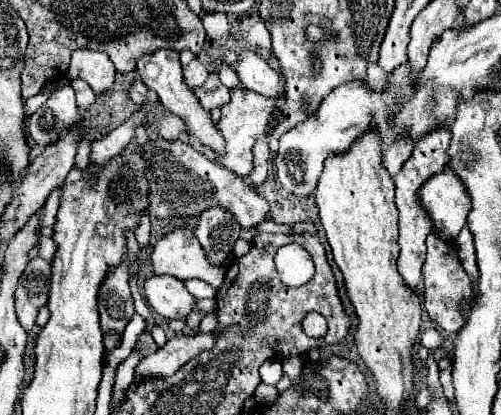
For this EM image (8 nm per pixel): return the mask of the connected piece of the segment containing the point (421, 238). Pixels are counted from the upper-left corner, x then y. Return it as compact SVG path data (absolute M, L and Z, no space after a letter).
M445 125L425 133L417 141L409 161L405 161L405 165L401 167L401 173L397 173L397 177L393 179L395 205L399 211L399 247L401 247L397 267L399 267L399 273L405 279L405 283L413 289L417 289L417 285L421 281L421 267L425 261L425 237L433 231L433 221L429 219L429 215L425 215L425 209L419 203L419 189L429 177L445 171L445 167L449 163L449 155L447 155L449 141L451 141L451 133L449 133L449 127L445 127Z

